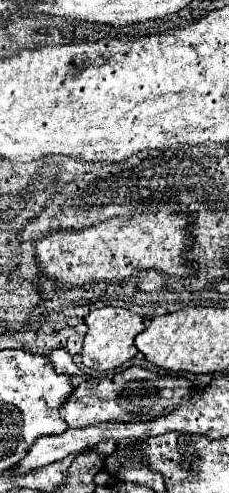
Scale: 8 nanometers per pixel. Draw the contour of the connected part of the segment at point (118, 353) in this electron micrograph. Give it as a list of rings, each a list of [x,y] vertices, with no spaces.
[[[102,307],[102,309],[94,309],[84,321],[88,325],[88,333],[82,347],[84,367],[92,367],[96,371],[110,371],[120,367],[124,361],[132,359],[138,353],[134,345],[134,337],[146,329],[144,319],[140,315],[120,307]]]

